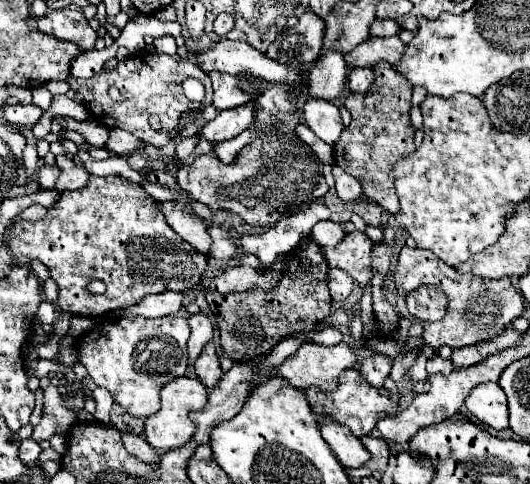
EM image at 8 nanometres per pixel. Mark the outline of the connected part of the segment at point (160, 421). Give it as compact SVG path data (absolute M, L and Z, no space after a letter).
M175 377L161 387L161 409L145 419L145 439L153 449L169 451L183 447L195 433L195 423L189 419L189 411L197 411L207 403L209 389L197 377Z

